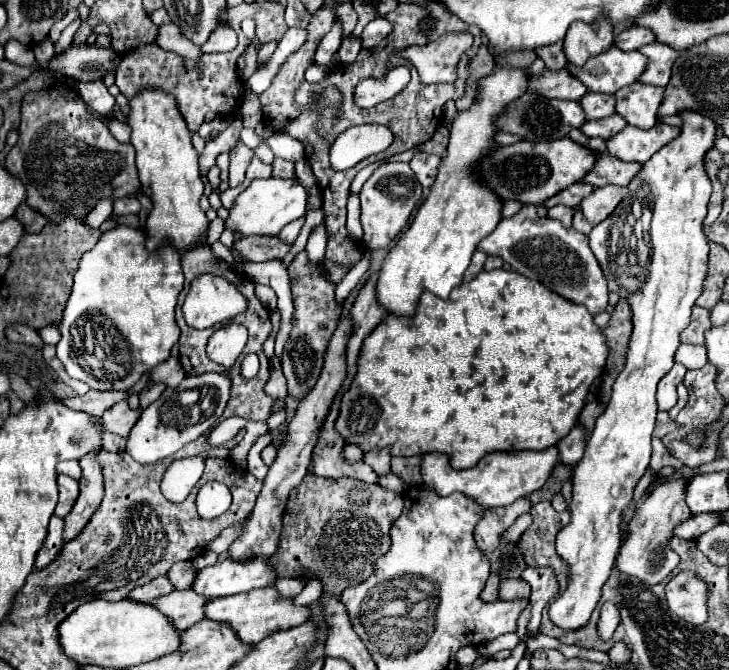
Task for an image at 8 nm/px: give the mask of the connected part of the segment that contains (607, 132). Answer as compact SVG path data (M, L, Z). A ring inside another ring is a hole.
M612 114L608 118L602 118L602 120L588 120L580 126L580 132L588 138L592 136L600 136L604 140L612 138L612 134L618 134L622 128L626 126L624 118L620 118L618 114Z

